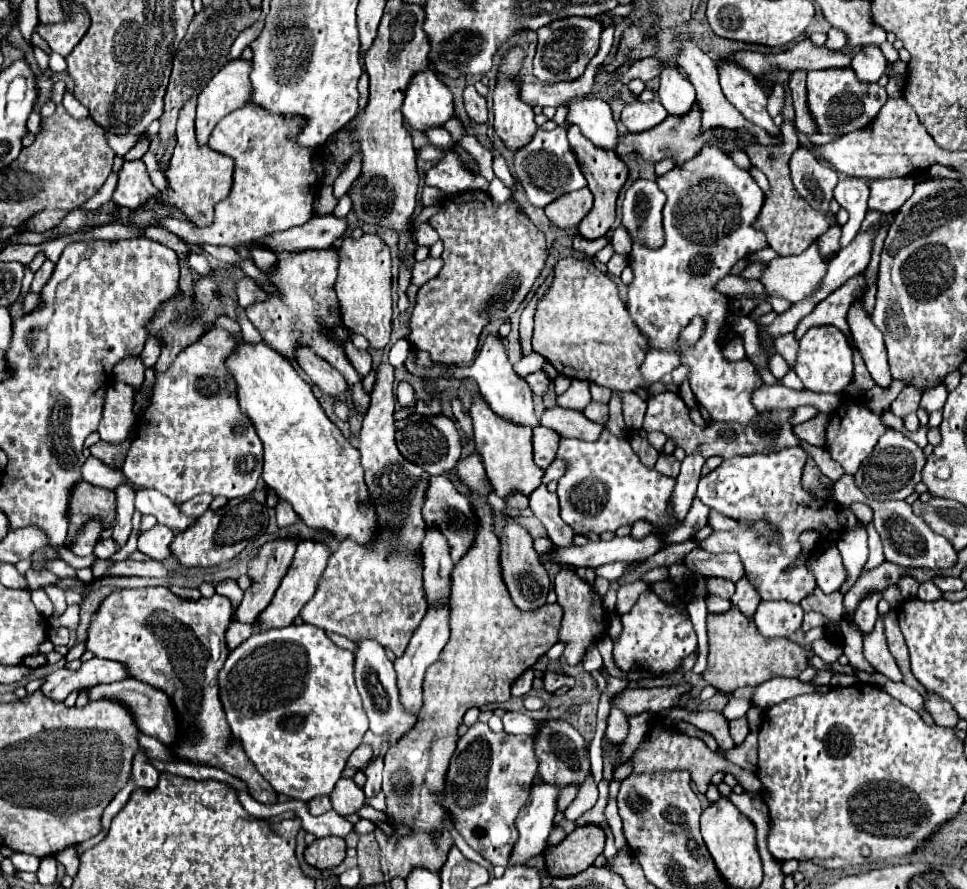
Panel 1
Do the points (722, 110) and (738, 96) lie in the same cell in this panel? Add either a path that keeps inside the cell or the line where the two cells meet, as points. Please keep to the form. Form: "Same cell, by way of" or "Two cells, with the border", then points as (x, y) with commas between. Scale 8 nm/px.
Two cells, with the border (718, 64), (717, 70), (720, 87), (726, 99), (755, 126), (762, 127), (763, 130), (768, 131), (772, 135), (780, 135)

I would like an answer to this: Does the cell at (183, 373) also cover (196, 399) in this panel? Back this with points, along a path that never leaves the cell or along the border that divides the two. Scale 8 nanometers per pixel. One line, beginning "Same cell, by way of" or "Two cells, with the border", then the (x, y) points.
Same cell, by way of (190, 387)

